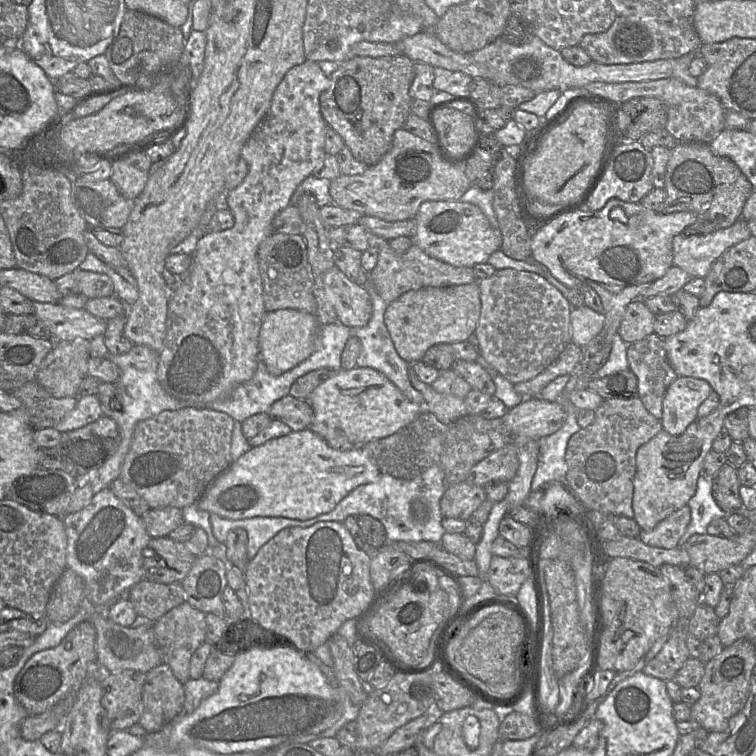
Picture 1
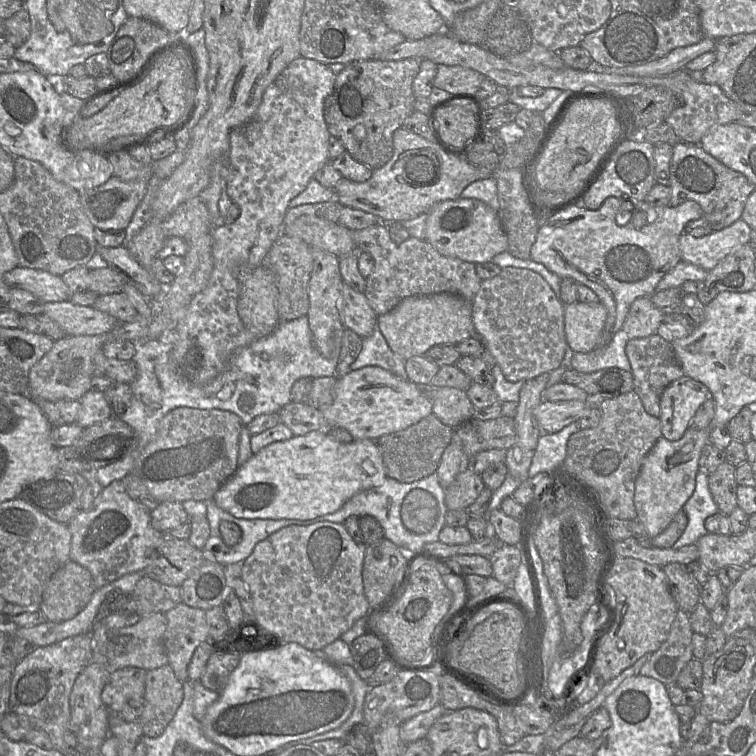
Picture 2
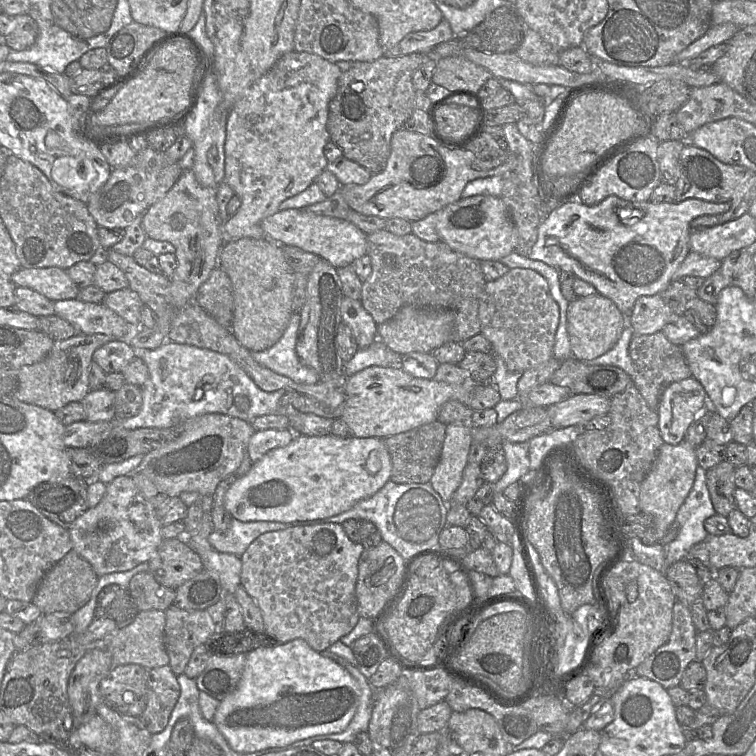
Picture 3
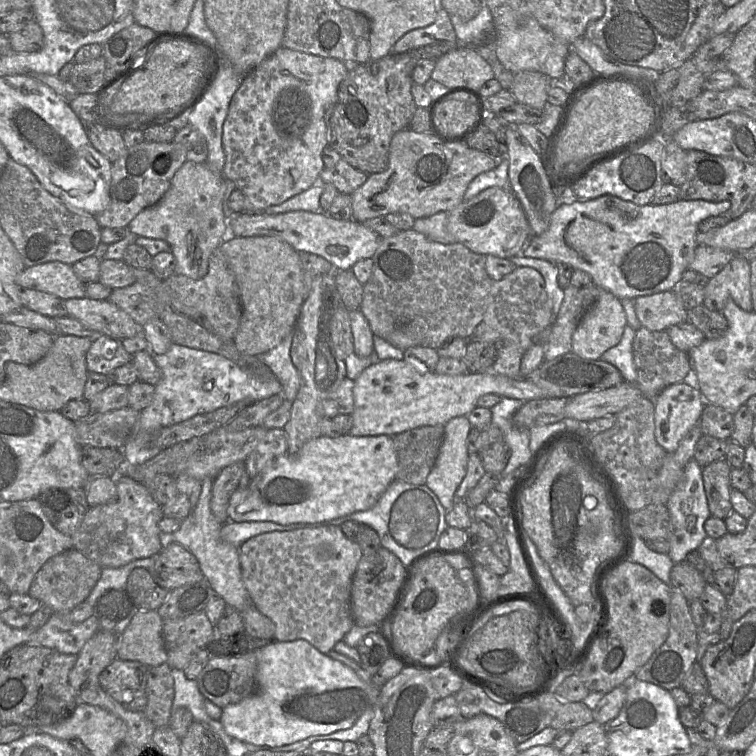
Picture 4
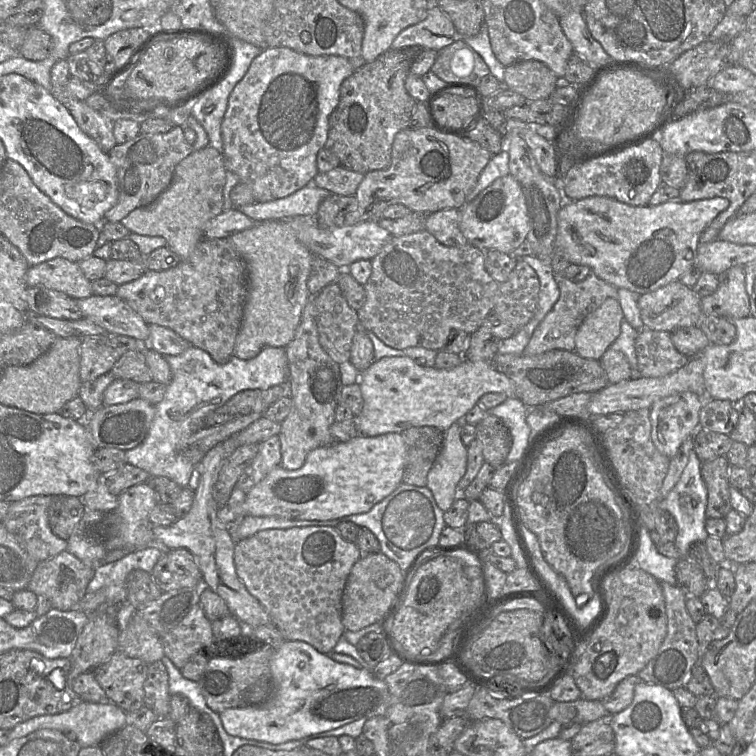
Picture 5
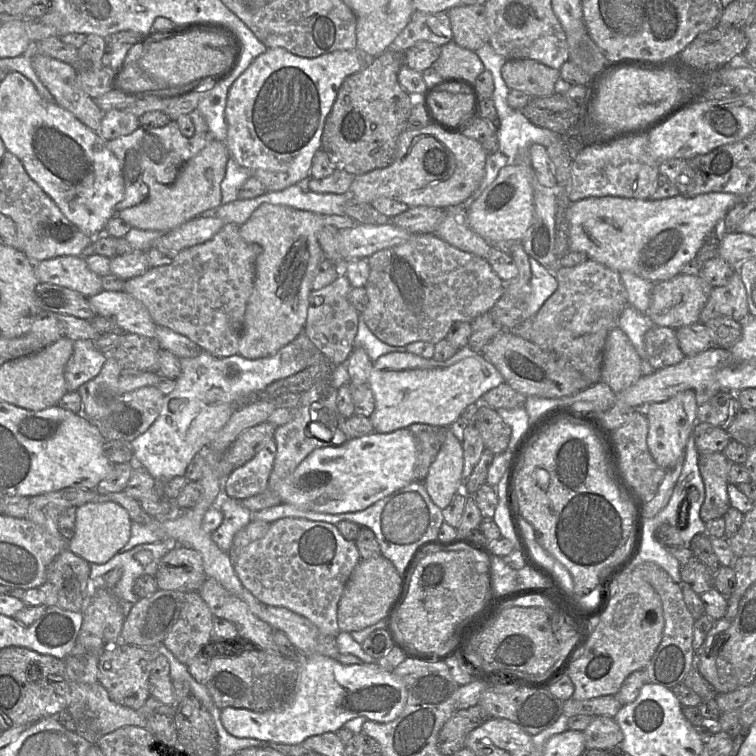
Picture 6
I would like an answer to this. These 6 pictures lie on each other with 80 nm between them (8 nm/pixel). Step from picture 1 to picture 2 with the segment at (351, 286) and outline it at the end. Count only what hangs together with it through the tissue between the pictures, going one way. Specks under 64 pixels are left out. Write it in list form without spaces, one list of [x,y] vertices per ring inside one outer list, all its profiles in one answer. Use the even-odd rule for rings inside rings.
[[[343,281],[339,309],[345,329],[353,330],[361,338],[370,336],[378,319],[364,293],[357,292]]]

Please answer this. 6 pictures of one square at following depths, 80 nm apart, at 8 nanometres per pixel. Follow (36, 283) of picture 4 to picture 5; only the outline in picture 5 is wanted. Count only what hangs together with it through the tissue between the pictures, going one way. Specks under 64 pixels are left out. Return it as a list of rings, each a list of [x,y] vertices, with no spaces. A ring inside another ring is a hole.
[[[60,257],[30,266],[26,273],[26,283],[28,287],[43,286],[74,299],[93,295],[92,282],[84,276],[79,264]]]

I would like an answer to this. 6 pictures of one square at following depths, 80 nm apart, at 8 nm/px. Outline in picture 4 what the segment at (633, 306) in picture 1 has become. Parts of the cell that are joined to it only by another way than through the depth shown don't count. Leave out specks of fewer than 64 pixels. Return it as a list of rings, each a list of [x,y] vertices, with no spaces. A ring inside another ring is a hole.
[[[675,290],[638,296],[634,299],[634,307],[641,326],[651,331],[666,331],[673,325],[688,321],[688,310]]]

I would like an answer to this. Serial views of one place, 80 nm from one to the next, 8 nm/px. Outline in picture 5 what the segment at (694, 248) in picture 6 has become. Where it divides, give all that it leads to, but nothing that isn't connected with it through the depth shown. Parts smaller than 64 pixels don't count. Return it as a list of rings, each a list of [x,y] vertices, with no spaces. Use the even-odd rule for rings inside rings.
[[[604,196],[574,200],[557,214],[554,251],[561,251],[569,263],[588,266],[618,289],[644,294],[680,280],[695,265],[701,233],[729,205],[722,197],[642,206]]]

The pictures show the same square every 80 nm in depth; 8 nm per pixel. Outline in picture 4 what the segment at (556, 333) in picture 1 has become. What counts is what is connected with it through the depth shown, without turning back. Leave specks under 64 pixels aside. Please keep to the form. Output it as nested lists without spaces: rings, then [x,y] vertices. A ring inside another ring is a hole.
[[[520,266],[499,281],[493,281],[487,301],[483,321],[497,330],[503,341],[520,344],[526,351],[534,338],[552,324],[552,301],[549,298],[543,276],[534,268]]]

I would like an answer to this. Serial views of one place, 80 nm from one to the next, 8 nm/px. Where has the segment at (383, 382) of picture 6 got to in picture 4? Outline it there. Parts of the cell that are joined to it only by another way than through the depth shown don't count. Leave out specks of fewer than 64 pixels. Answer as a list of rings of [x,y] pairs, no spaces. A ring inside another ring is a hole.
[[[405,360],[377,361],[354,381],[353,425],[350,434],[394,437],[421,426],[445,425],[455,417],[467,416],[477,407],[478,399],[489,393],[524,402],[547,398],[540,387],[526,378],[513,379],[492,371],[443,375],[420,372]]]

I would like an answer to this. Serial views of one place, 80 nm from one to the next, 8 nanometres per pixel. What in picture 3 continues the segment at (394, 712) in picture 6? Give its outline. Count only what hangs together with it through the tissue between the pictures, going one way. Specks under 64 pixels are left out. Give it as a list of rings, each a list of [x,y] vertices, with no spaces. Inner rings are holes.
[[[297,638],[274,648],[260,647],[248,653],[238,685],[220,701],[212,722],[234,751],[252,753],[317,735],[342,732],[353,719],[359,702],[360,689],[351,674],[322,656],[305,640]]]

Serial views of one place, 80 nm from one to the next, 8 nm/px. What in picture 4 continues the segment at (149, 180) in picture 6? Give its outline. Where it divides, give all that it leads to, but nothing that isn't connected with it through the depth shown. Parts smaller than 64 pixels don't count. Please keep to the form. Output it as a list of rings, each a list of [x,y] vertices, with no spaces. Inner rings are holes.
[[[185,161],[174,175],[163,197],[153,206],[139,212],[127,230],[133,234],[166,241],[176,259],[175,273],[192,279],[204,277],[209,259],[222,242],[236,238],[227,236],[227,219],[223,213],[225,177],[214,173],[206,164]]]

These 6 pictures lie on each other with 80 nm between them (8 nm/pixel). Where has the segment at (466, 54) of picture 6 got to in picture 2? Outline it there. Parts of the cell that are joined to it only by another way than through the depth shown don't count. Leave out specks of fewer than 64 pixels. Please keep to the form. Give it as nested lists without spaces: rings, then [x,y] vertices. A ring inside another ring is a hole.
[[[439,64],[433,85],[450,94],[476,94],[485,78],[484,75],[469,68]]]

